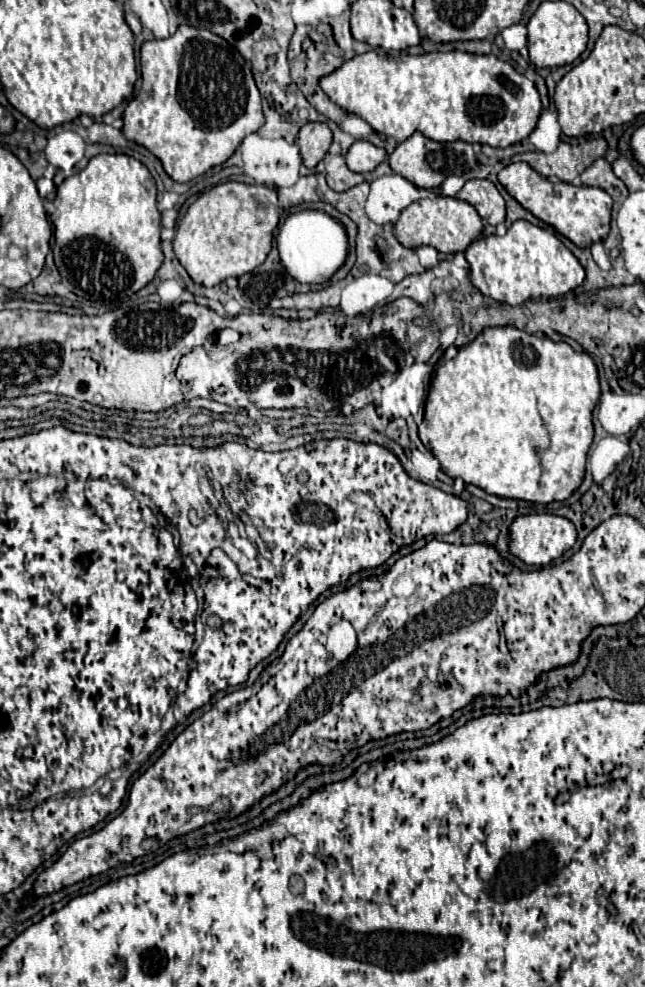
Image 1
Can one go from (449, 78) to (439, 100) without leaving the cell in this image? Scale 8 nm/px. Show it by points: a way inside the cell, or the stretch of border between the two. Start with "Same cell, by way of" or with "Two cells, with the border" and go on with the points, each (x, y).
Same cell, by way of (441, 80)

